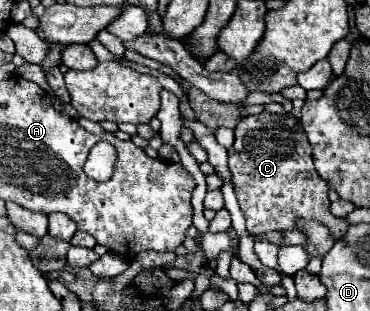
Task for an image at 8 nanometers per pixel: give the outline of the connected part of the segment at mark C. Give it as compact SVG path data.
M260 113L244 117L236 127L236 141L228 149L228 167L232 173L234 193L246 217L250 235L268 231L294 231L298 219L314 219L328 227L334 239L342 239L348 221L332 215L328 199L328 183L314 169L312 147L294 115Z

